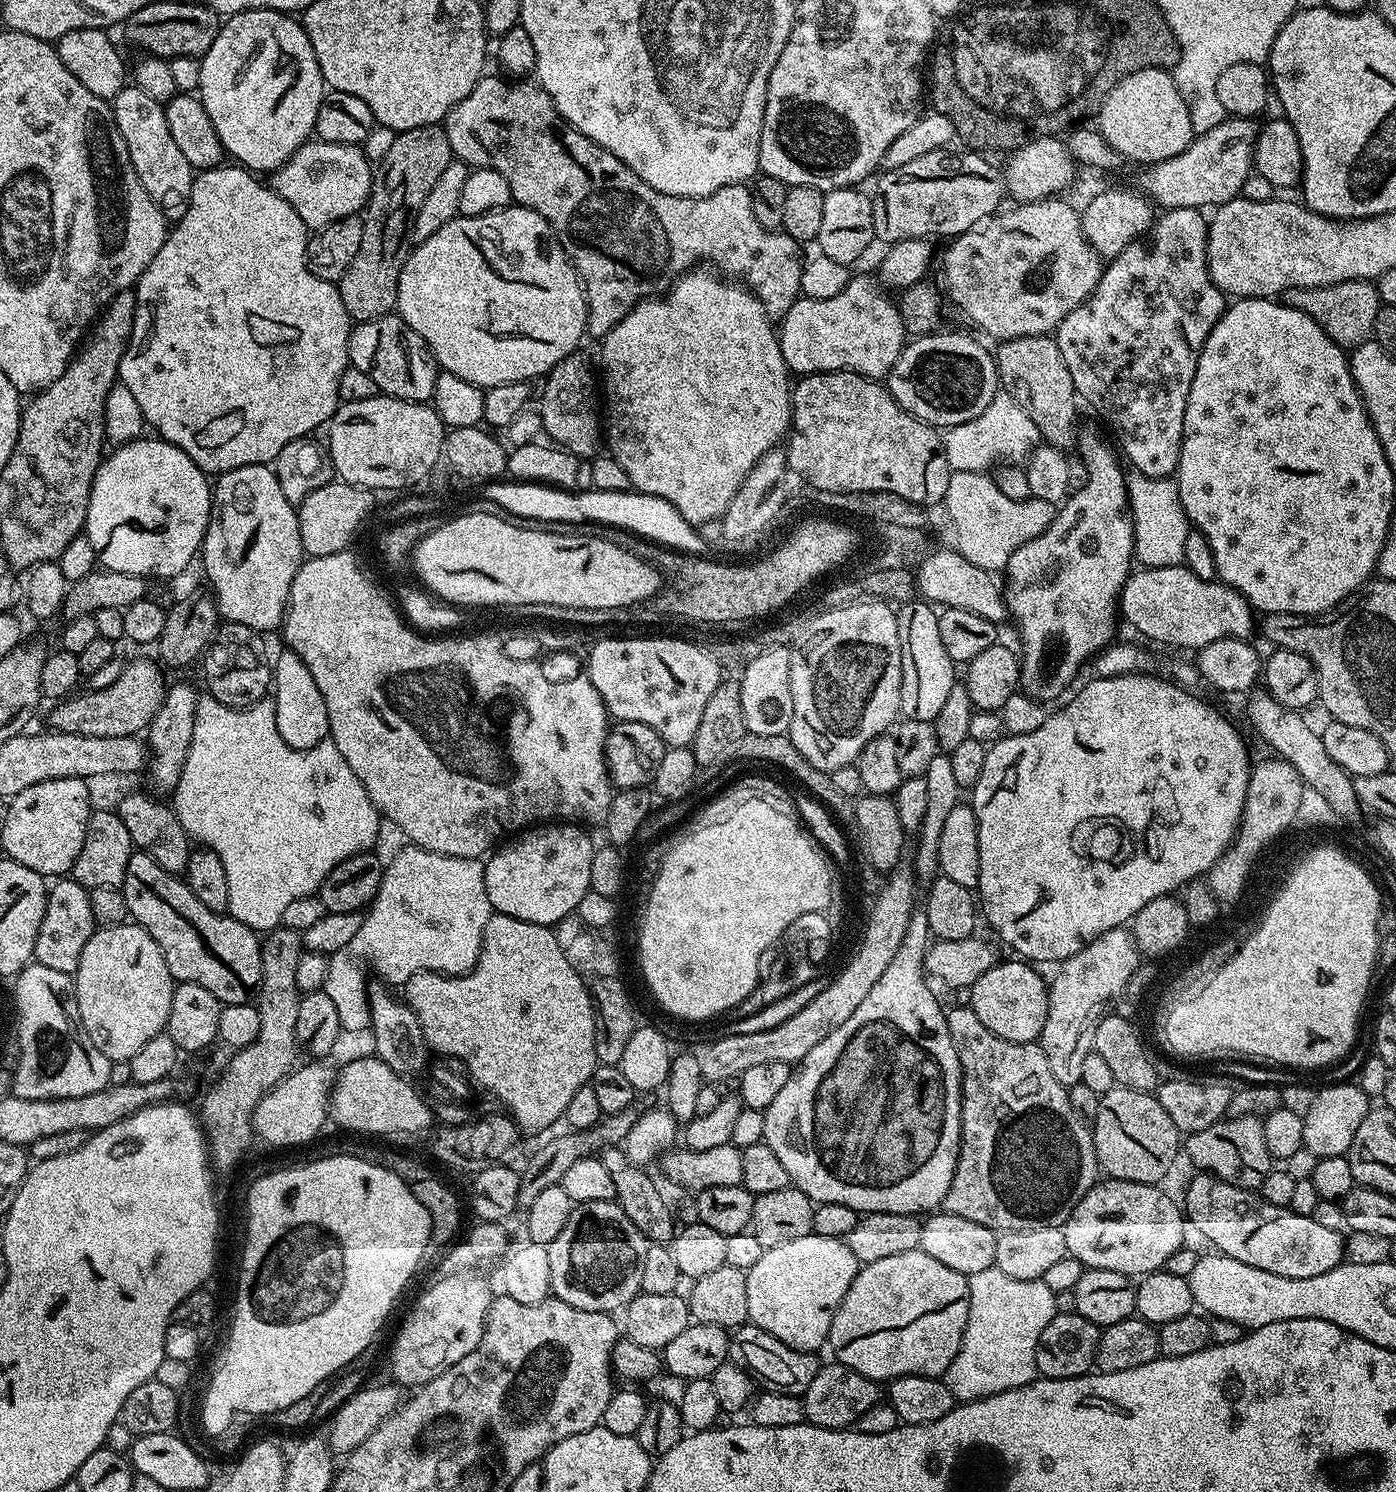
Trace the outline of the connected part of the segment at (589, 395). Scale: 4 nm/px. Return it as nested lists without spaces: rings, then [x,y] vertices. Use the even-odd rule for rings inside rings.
[[[584,350],[571,352],[552,368],[543,384],[538,405],[547,439],[579,458],[597,455],[602,448],[602,400],[598,395],[598,372],[593,357],[591,360]]]

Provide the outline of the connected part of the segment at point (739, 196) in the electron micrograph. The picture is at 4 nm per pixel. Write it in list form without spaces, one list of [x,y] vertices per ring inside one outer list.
[[[485,75],[474,90],[458,102],[458,106],[448,111],[442,127],[455,159],[464,161],[473,169],[489,168],[502,174],[506,186],[510,186],[513,201],[546,218],[586,289],[589,337],[603,338],[626,318],[626,314],[630,314],[634,305],[667,292],[681,276],[695,269],[699,260],[709,260],[721,268],[719,271],[725,277],[743,282],[762,302],[769,320],[779,322],[784,319],[800,296],[804,269],[804,260],[800,256],[802,244],[782,230],[761,226],[758,218],[754,218],[752,193],[743,183],[722,186],[722,190],[699,198],[662,194],[646,186],[646,182],[614,158],[614,154],[566,123],[543,88],[532,82],[504,80]]]

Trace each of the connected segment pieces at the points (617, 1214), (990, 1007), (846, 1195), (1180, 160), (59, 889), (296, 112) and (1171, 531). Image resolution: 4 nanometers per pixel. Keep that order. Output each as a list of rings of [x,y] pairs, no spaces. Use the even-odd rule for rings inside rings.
[[[607,1200],[575,1205],[558,1238],[546,1245],[550,1254],[551,1295],[578,1306],[578,1310],[619,1313],[641,1293],[642,1266],[649,1243],[619,1204]]]
[[[1020,958],[1011,959],[1001,959],[993,968],[986,970],[986,974],[978,978],[978,982],[972,984],[973,1000],[970,1007],[974,1014],[978,1014],[978,1022],[982,1022],[986,1030],[998,1034],[998,1038],[1006,1038],[1019,1044],[1030,1044],[1039,1041],[1046,1024],[1049,985],[1032,969],[1035,967],[1031,963]]]
[[[923,906],[912,909],[910,922],[906,926],[906,938],[902,938],[902,946],[898,946],[898,954],[894,962],[886,966],[886,974],[874,982],[870,994],[858,1005],[858,1010],[838,1026],[806,1058],[795,1065],[790,1082],[782,1086],[782,1091],[774,1102],[764,1112],[764,1139],[763,1143],[778,1154],[782,1166],[786,1166],[789,1181],[795,1187],[803,1190],[816,1204],[826,1202],[842,1202],[842,1206],[850,1206],[858,1214],[870,1212],[889,1212],[890,1214],[928,1214],[939,1209],[946,1198],[946,1190],[950,1190],[950,1182],[954,1178],[956,1159],[960,1157],[960,1097],[962,1095],[962,1077],[960,1074],[960,1059],[956,1053],[956,1044],[950,1038],[950,1030],[946,1026],[946,1012],[936,1001],[932,993],[929,977],[924,967],[924,955],[930,947],[932,931],[926,918]]]
[[[1226,118],[1214,130],[1196,136],[1189,148],[1174,158],[1151,165],[1139,187],[1161,209],[1211,209],[1237,199],[1246,178],[1253,171],[1252,151],[1256,145],[1258,124],[1252,118]]]
[[[56,878],[48,890],[46,910],[42,914],[42,926],[38,926],[38,938],[34,942],[35,963],[50,966],[62,974],[72,976],[82,962],[82,950],[97,930],[94,910],[90,906],[90,891],[71,878]]]
[[[269,8],[237,12],[221,23],[214,46],[210,46],[200,64],[198,98],[225,153],[229,157],[233,156],[237,165],[253,174],[271,174],[281,168],[302,145],[309,143],[319,107],[326,97],[326,85],[320,73],[318,58],[314,58],[314,46],[310,46],[310,38],[299,19]]]
[[[1135,470],[1129,471],[1126,479],[1128,501],[1132,507],[1134,522],[1135,559],[1146,568],[1165,568],[1171,564],[1183,565],[1185,563],[1183,550],[1186,547],[1190,525],[1175,479],[1167,476],[1150,478]]]

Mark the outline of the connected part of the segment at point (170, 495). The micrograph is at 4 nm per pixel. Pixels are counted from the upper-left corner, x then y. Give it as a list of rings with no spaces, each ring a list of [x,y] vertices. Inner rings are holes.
[[[148,439],[131,440],[129,444],[113,447],[101,459],[100,469],[92,479],[83,531],[90,546],[94,546],[96,563],[101,569],[145,578],[173,578],[201,551],[208,520],[212,517],[213,489],[206,473],[182,449],[168,440]]]

